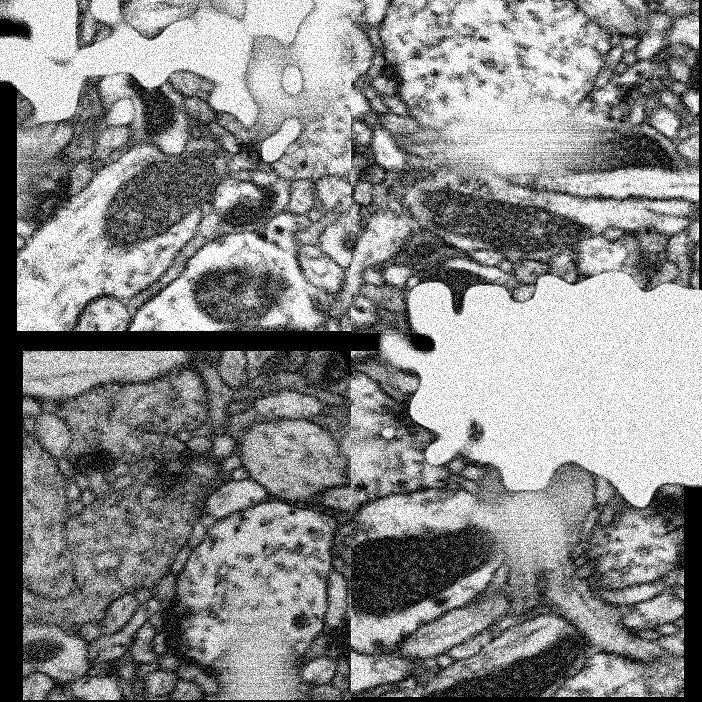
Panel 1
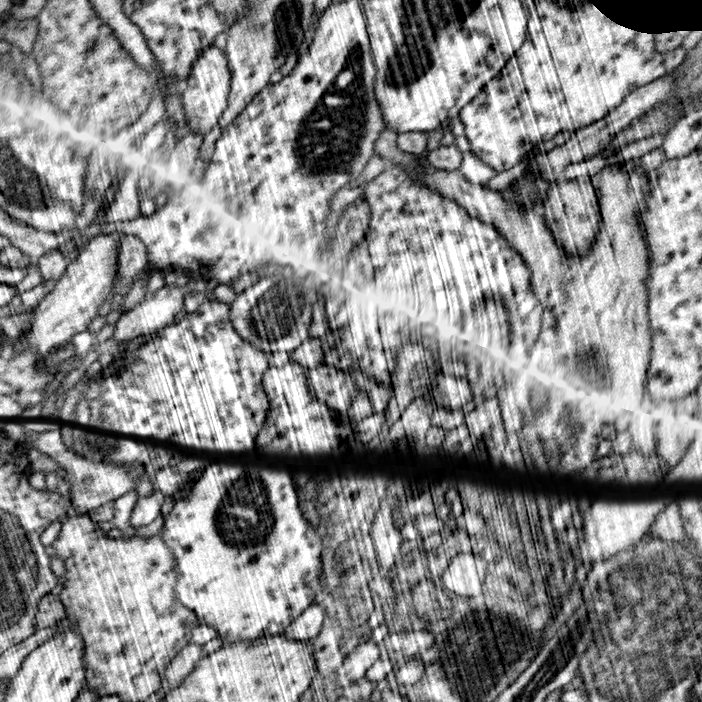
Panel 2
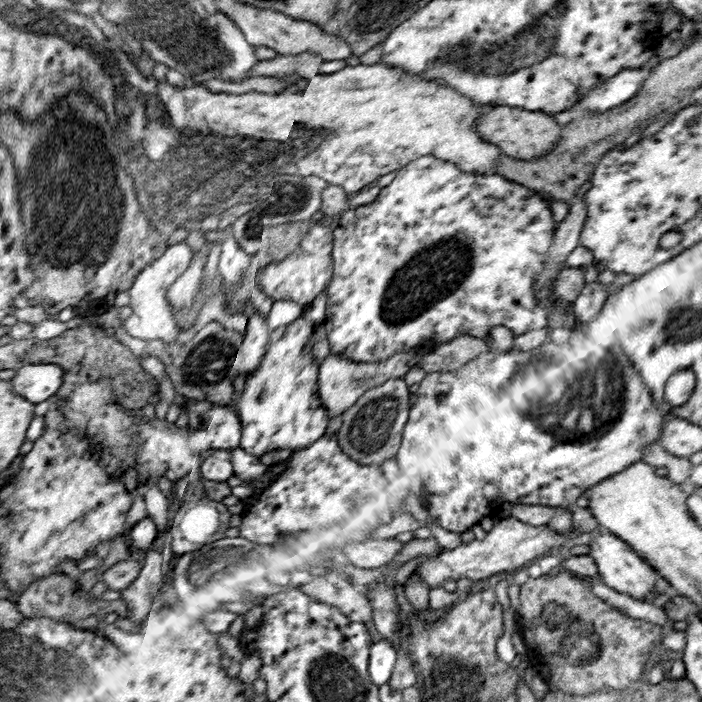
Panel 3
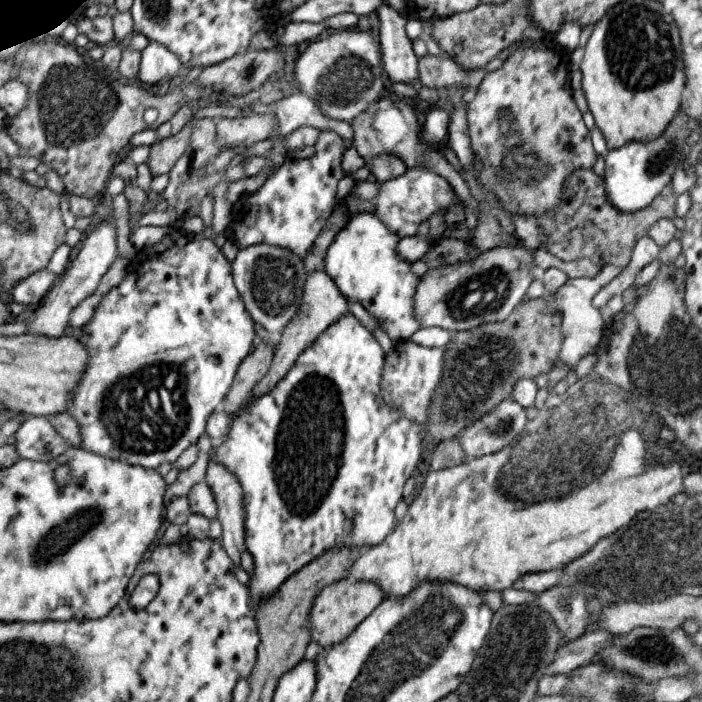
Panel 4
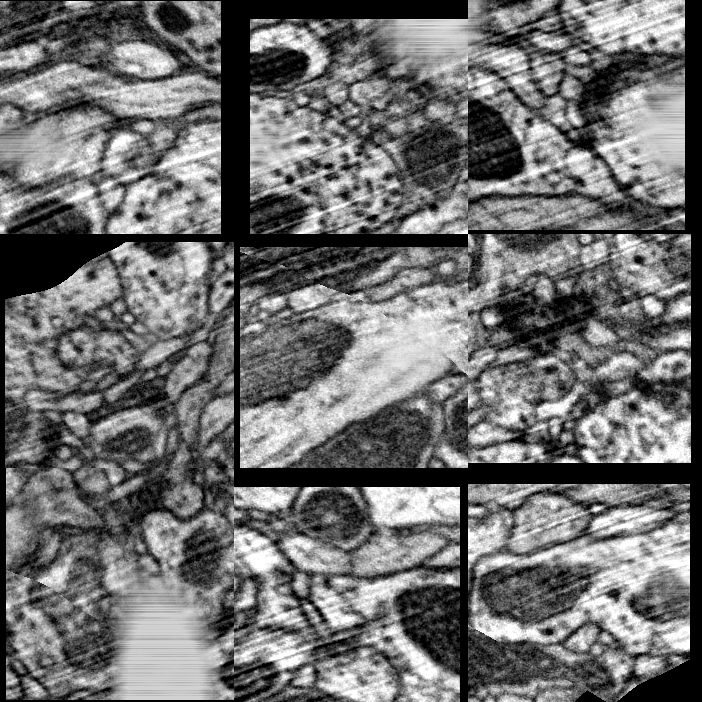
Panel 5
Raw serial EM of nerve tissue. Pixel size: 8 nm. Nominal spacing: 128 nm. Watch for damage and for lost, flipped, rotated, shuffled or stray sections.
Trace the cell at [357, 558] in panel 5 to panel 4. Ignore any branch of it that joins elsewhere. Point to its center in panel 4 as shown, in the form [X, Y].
[252, 368]

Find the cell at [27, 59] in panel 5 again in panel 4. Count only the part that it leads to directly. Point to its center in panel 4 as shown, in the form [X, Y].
[29, 289]

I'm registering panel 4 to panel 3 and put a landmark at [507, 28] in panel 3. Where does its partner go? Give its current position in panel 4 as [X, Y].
[395, 695]

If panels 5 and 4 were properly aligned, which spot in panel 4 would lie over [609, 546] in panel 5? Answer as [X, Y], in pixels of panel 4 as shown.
[341, 680]

